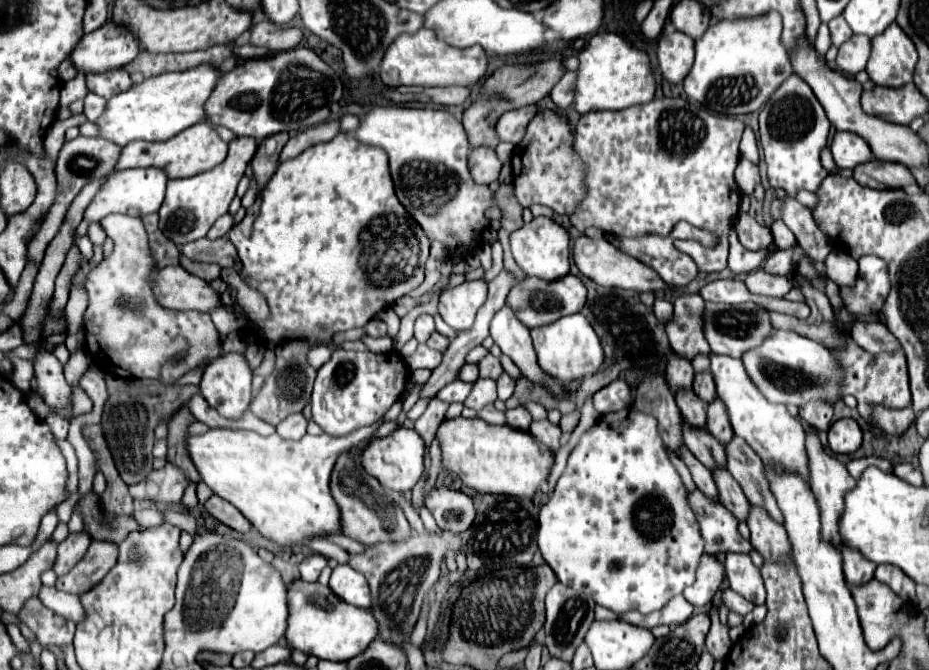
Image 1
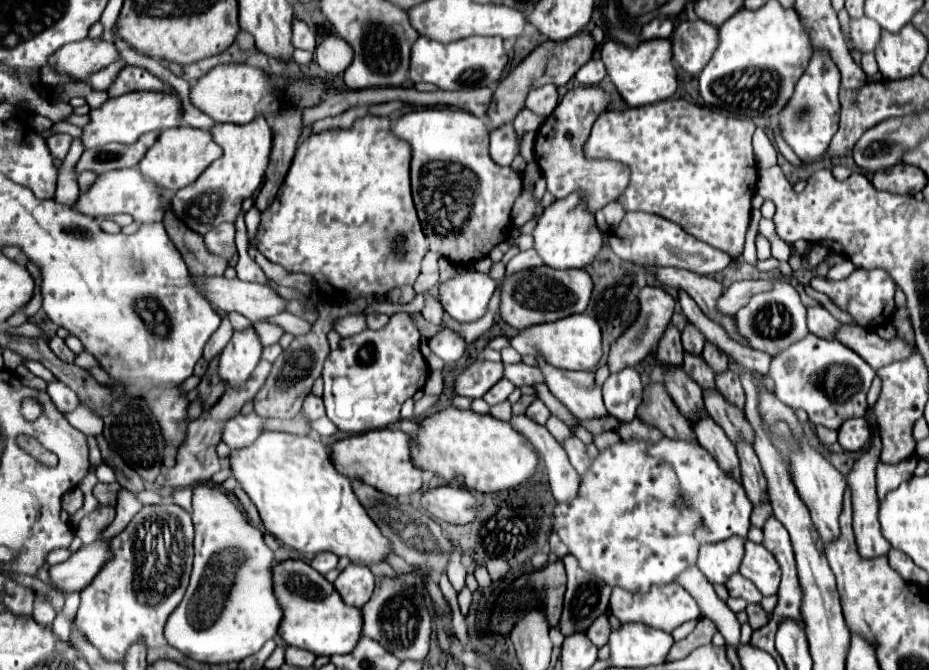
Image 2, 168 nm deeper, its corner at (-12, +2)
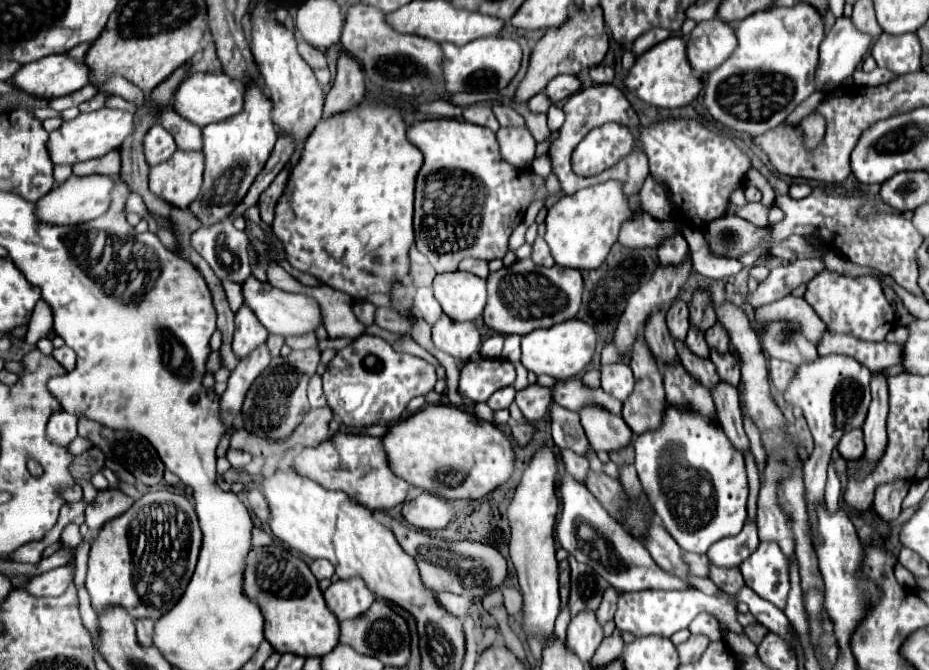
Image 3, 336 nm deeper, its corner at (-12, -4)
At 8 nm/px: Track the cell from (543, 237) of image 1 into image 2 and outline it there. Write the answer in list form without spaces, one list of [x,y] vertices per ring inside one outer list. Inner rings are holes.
[[[568,195],[568,199],[556,199],[538,221],[534,229],[534,249],[546,265],[554,269],[584,269],[596,259],[602,249],[602,231],[584,207],[580,207],[580,195]]]

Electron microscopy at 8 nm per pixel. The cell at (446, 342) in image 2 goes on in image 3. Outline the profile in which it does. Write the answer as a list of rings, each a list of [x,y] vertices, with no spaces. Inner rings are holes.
[[[442,315],[432,327],[432,341],[436,349],[452,355],[458,361],[468,361],[480,349],[480,333],[474,323],[458,323]]]

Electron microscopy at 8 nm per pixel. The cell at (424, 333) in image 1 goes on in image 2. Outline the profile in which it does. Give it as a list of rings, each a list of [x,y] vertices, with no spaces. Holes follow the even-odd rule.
[[[424,291],[424,299],[426,299],[426,303],[422,307],[422,317],[428,319],[434,325],[440,325],[442,323],[442,317],[444,317],[444,307],[428,291]]]

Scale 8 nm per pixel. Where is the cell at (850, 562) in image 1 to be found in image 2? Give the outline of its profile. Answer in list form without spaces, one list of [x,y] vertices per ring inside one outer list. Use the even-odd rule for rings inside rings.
[[[868,407],[864,419],[874,427],[872,433],[872,441],[870,441],[870,449],[866,453],[862,453],[862,457],[854,463],[854,467],[850,469],[850,473],[846,475],[846,483],[852,491],[852,509],[854,509],[854,533],[856,533],[856,543],[858,543],[858,551],[862,557],[872,559],[872,557],[882,557],[890,551],[890,543],[884,539],[882,531],[880,531],[880,523],[876,519],[876,511],[880,507],[880,501],[876,497],[876,465],[880,461],[880,451],[882,451],[882,443],[880,443],[880,435],[878,435],[878,423],[876,423],[876,415],[872,411],[872,407]]]

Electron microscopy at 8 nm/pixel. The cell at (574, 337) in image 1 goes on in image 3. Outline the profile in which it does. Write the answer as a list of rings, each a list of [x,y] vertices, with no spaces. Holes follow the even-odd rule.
[[[572,319],[550,329],[536,329],[522,337],[522,365],[536,375],[546,373],[554,379],[570,379],[580,375],[586,365],[592,361],[596,349],[596,331],[592,325]]]

